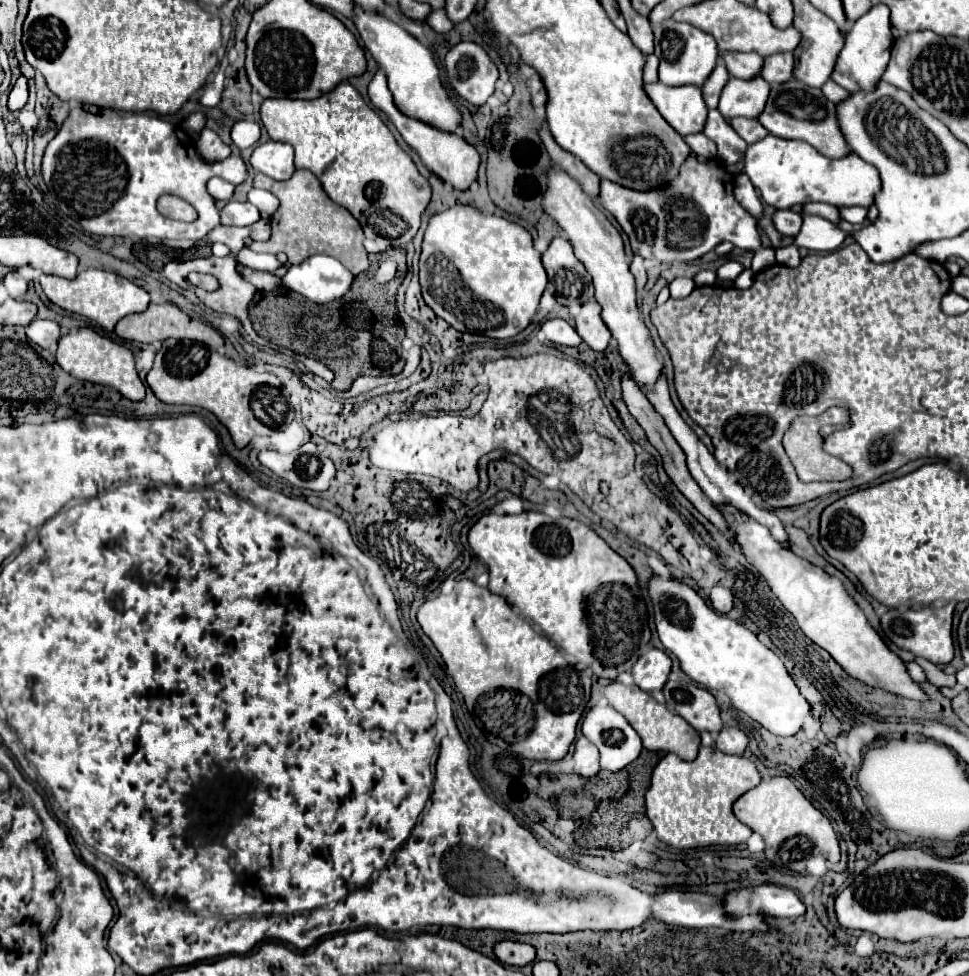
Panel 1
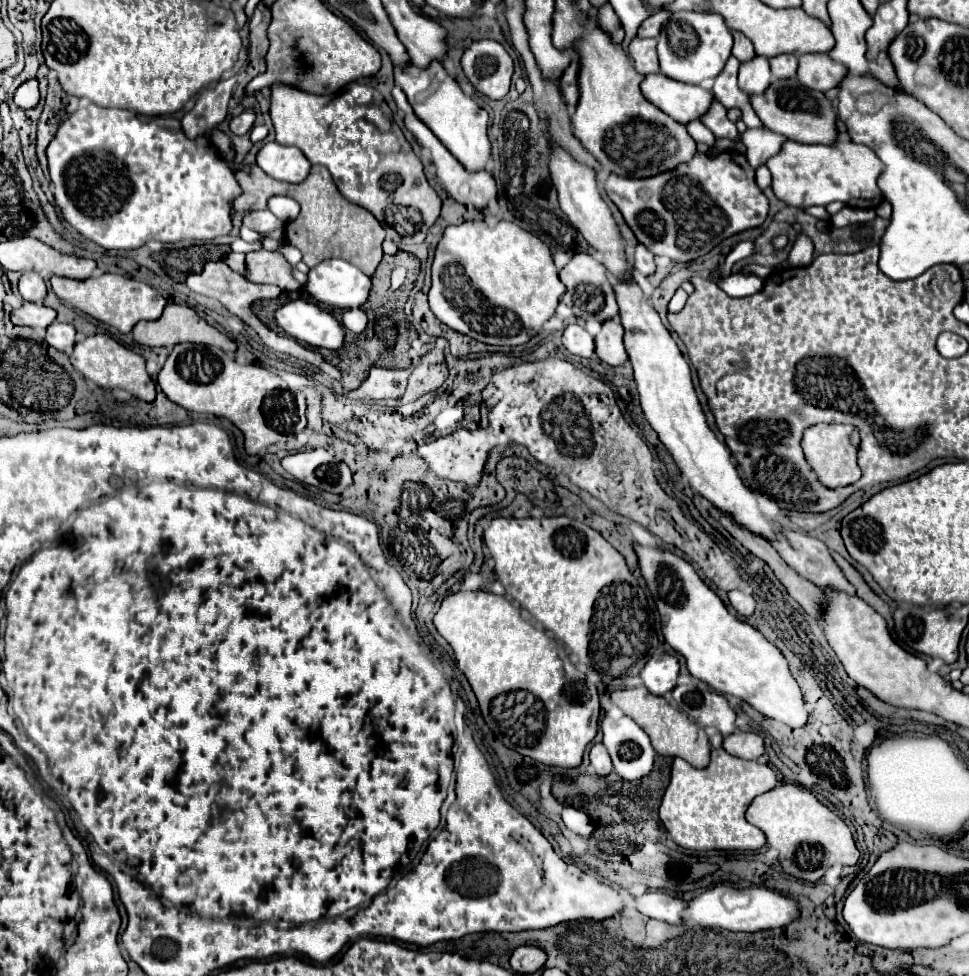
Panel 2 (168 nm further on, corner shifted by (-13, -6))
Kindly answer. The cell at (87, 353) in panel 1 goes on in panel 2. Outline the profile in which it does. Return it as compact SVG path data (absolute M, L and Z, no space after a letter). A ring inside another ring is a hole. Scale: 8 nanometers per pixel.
M106 334L88 336L84 342L78 342L74 346L70 362L86 380L92 380L100 388L122 388L146 402L152 402L156 398L156 384L146 372L144 358L140 354L124 348L122 344L118 344L114 338L110 338Z

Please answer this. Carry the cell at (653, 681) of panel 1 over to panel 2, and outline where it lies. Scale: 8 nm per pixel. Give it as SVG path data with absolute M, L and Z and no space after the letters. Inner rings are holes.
M666 652L654 654L642 668L642 682L654 696L664 696L676 686L678 678L678 660Z

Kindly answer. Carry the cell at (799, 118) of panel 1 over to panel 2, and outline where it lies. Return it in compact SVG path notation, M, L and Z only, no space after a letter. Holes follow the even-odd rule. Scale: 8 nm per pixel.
M798 78L772 80L772 86L768 86L762 94L750 96L750 104L766 128L786 136L788 140L802 144L832 144L838 140L832 102L822 92L800 86Z

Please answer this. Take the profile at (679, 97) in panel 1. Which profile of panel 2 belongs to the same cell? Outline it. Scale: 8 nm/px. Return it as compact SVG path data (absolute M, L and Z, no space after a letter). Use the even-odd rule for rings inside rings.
M662 72L646 74L640 82L640 88L646 100L650 100L680 124L698 120L712 102L712 94L702 86L672 80Z

